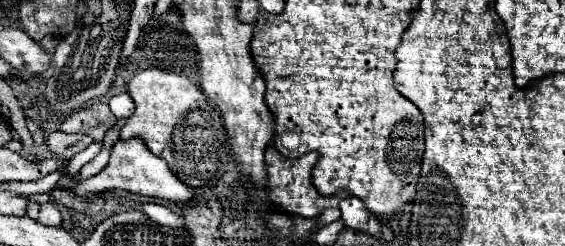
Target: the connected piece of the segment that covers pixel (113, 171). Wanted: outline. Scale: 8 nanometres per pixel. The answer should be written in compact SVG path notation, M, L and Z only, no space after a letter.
M136 138L136 140L116 140L114 146L110 148L110 162L100 174L88 178L86 182L78 182L78 184L74 180L70 180L66 184L66 188L74 190L76 196L82 196L82 198L120 188L120 190L128 190L128 192L134 192L134 194L172 200L176 204L188 204L188 202L194 200L192 188L188 188L184 182L176 180L176 176L172 176L172 172L168 170L168 164L162 158L148 152L148 146L140 138Z

